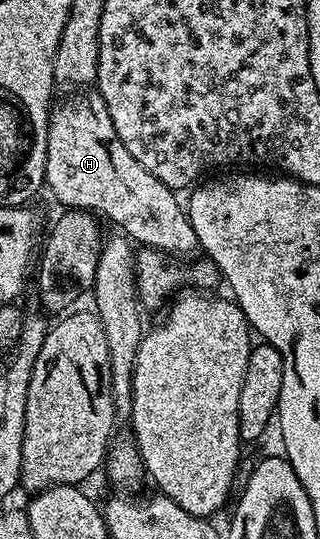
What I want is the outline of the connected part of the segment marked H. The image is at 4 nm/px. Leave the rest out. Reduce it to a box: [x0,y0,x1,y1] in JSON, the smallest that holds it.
[46,89,200,257]

